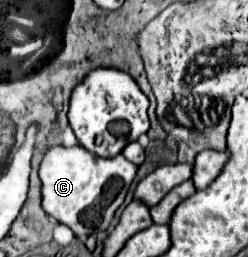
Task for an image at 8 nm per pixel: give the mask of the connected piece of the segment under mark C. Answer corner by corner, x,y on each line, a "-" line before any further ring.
53,145
45,151
39,165
43,211
67,225
79,239
85,241
89,233
99,233
109,227
117,207
123,203
127,189
135,179
135,173
137,167
123,155
103,159
85,151
81,145

